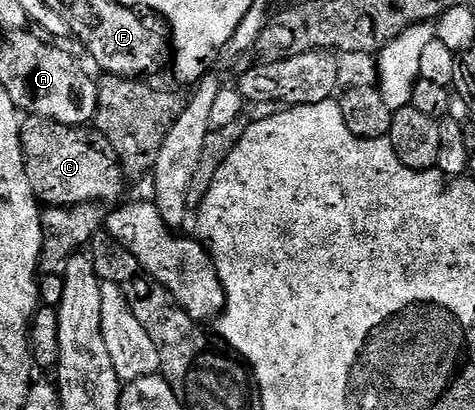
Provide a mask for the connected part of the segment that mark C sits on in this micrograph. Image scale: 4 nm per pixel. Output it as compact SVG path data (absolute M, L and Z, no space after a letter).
M28 116L20 125L20 137L26 178L30 178L30 186L41 205L67 206L103 202L112 206L121 199L119 196L123 194L124 184L126 185L124 167L120 165L120 158L114 146L104 137L103 132L95 131L88 126L71 128L68 124L59 124L41 116Z

